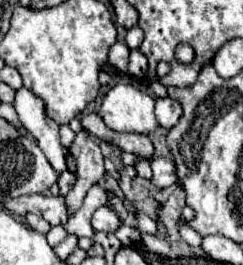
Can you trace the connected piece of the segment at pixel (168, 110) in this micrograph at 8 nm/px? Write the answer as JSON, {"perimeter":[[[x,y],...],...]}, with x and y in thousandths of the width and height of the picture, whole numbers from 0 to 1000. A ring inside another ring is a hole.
{"perimeter":[[[695,362],[638,377],[638,438],[671,483],[687,491],[712,483],[745,445],[745,430],[753,430],[753,400],[737,377],[712,377]]]}

